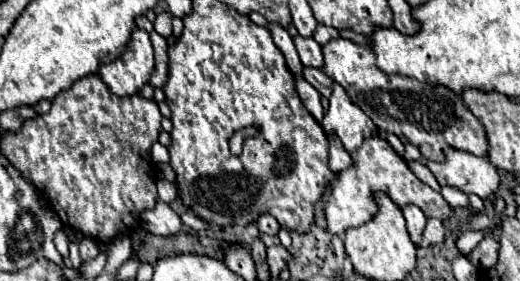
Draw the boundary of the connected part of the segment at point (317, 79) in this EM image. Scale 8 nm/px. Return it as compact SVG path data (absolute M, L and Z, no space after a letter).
M306 66L306 68L302 70L302 78L304 78L306 82L310 82L322 96L330 98L330 94L332 94L332 80L330 80L326 74L322 74L318 68Z

